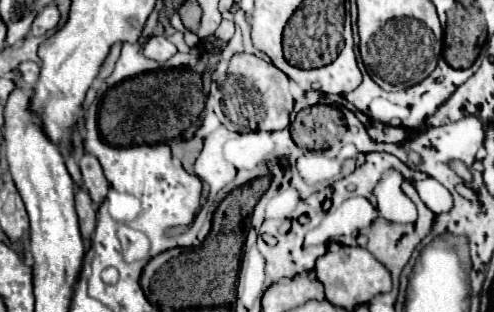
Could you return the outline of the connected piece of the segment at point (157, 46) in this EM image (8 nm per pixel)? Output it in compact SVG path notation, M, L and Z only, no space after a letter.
M151 37L147 41L147 45L143 47L143 53L147 59L153 59L157 63L165 63L177 53L177 47L173 43L169 43L165 37Z

